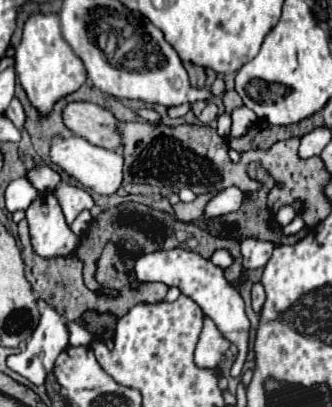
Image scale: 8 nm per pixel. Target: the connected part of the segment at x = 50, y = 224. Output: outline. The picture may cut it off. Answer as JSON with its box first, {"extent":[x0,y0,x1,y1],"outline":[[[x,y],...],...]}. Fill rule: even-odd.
{"extent":[26,196,76,256],"outline":[[[38,196],[26,210],[30,242],[38,256],[70,256],[76,250],[76,234],[66,224],[64,212],[54,196]]]}

